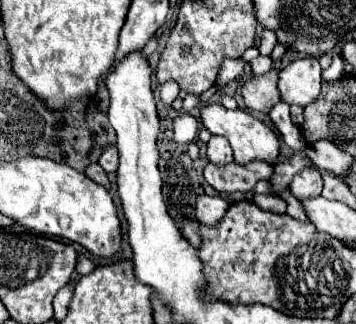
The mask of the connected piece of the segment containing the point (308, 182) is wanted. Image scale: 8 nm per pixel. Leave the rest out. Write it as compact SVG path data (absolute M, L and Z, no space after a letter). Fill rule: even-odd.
M305 168L301 172L297 172L297 176L293 176L291 180L291 194L295 198L311 198L311 196L319 196L323 188L323 180L317 168Z

